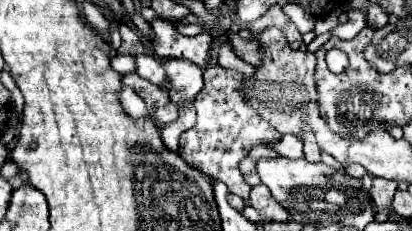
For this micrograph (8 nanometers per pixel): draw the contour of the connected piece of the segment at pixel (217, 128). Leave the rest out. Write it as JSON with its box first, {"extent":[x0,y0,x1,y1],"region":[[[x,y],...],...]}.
{"extent":[179,62,281,200],"region":[[[209,62],[203,72],[203,80],[205,86],[195,98],[197,122],[181,136],[179,154],[185,158],[187,164],[197,166],[203,174],[225,182],[231,194],[237,194],[247,200],[251,188],[243,180],[237,164],[247,156],[253,146],[263,142],[275,142],[281,138],[281,134],[245,104],[245,96],[241,94],[241,74],[225,70],[217,62]]]}

